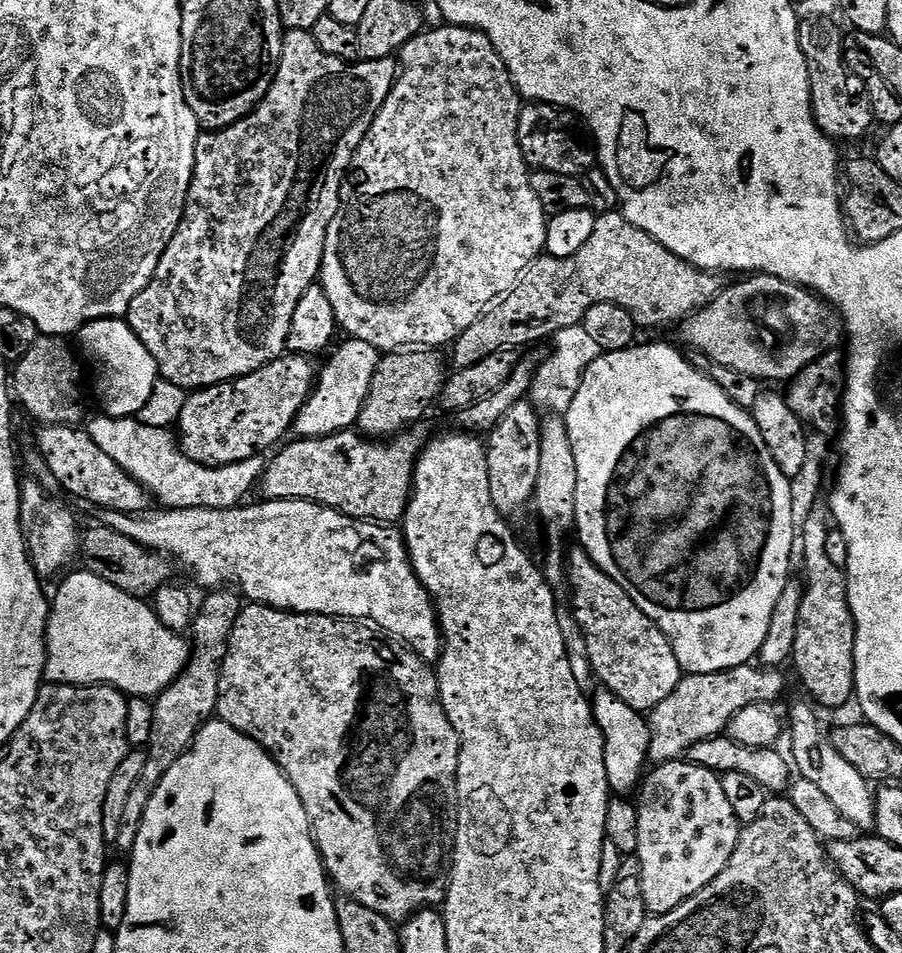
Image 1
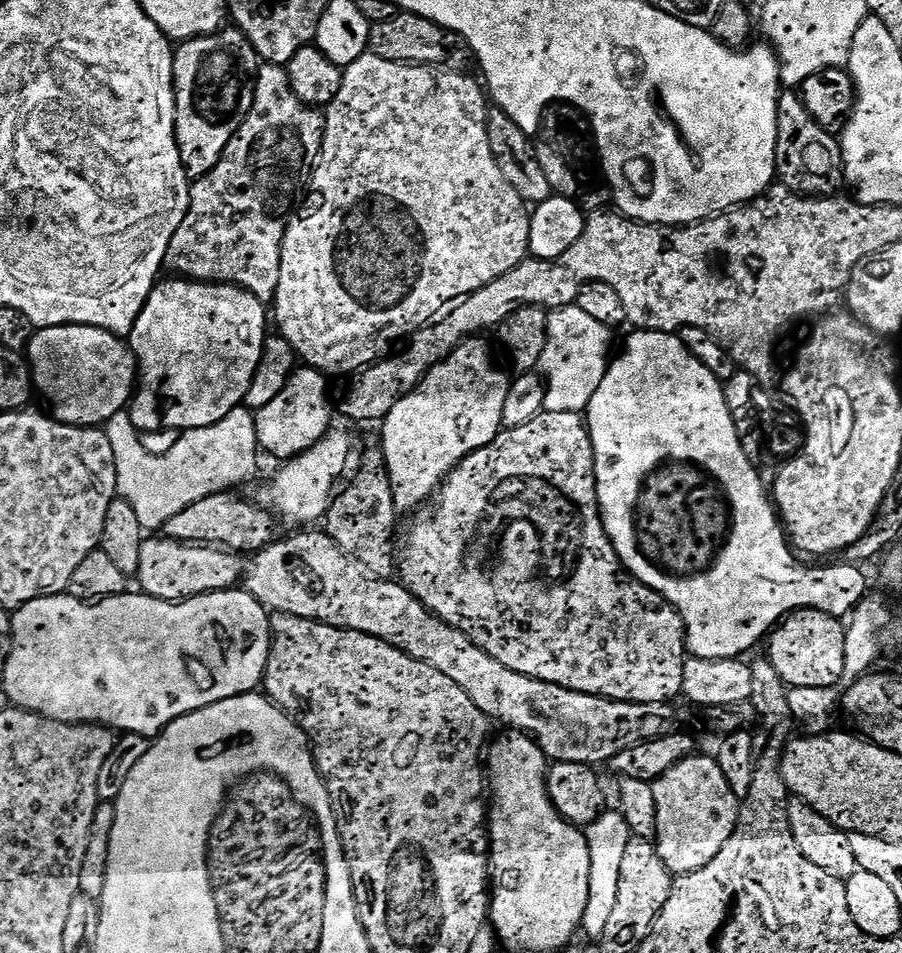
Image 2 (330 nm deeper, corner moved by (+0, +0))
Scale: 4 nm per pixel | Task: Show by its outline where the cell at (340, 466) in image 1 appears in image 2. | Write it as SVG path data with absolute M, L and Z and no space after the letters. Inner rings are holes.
M231 491L215 492L201 498L199 502L194 502L194 506L186 506L186 510L174 514L174 518L164 524L163 535L183 544L219 546L237 554L255 554L276 543L277 517L267 507L259 508L256 504L247 504L242 497L232 495L236 494Z

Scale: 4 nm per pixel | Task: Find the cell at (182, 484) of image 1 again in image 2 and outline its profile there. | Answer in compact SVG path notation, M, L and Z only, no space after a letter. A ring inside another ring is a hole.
M247 407L235 408L222 422L205 428L189 428L180 432L174 450L159 456L143 446L127 411L114 414L106 425L110 446L114 446L114 462L118 470L117 493L138 513L138 522L145 530L163 529L174 514L194 506L201 498L215 492L235 489L235 484L248 480L256 472L256 459L262 449L256 433L255 415Z

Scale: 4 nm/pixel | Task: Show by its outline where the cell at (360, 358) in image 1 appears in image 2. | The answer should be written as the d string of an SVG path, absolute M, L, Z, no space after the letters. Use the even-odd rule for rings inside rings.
M297 367L288 384L270 402L270 406L262 406L255 413L256 433L261 449L272 456L277 456L280 462L287 462L294 456L300 456L310 450L315 444L327 436L332 424L332 400L328 397L329 377L316 368Z

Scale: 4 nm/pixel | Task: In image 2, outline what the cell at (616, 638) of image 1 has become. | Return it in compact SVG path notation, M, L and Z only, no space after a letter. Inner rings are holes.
M540 412L526 426L504 428L482 450L474 450L460 463L438 491L430 503L419 514L411 517L412 525L408 528L408 537L403 537L404 553L398 556L398 576L404 587L426 606L442 622L454 626L454 630L462 630L466 638L477 644L490 658L498 658L502 666L510 666L510 670L518 670L518 674L526 674L530 678L538 678L542 682L550 682L554 686L562 686L566 690L574 690L591 696L601 696L607 700L621 700L645 704L646 702L675 701L682 693L682 670L688 652L688 641L684 630L684 619L680 611L662 594L650 590L641 580L635 580L624 563L618 558L614 546L604 529L600 517L600 503L596 489L596 458L594 446L590 438L587 419L578 412Z

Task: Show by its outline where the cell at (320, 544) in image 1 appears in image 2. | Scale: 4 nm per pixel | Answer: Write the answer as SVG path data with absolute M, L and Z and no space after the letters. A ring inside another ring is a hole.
M145 539L142 546L142 562L138 564L135 579L140 583L139 591L143 595L159 600L193 600L196 596L205 596L208 592L235 589L241 583L246 564L237 553L219 546L183 544L177 540L159 539Z

